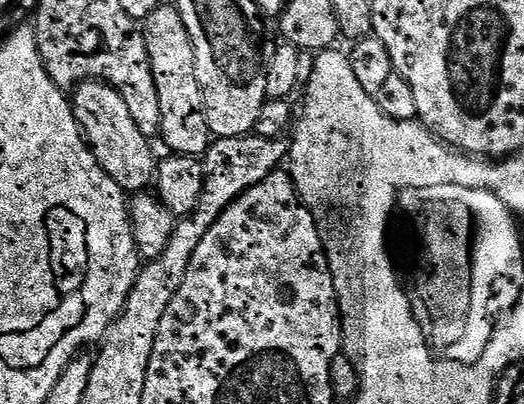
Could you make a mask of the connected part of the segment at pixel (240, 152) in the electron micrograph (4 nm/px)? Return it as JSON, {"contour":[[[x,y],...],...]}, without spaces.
{"contour":[[[233,136],[232,138],[217,137],[211,141],[202,157],[202,192],[198,204],[206,204],[206,200],[218,200],[214,204],[214,216],[206,220],[206,232],[217,222],[220,214],[236,200],[247,188],[263,181],[268,174],[277,171],[289,157],[290,143],[287,139],[264,139],[262,136]]]}

